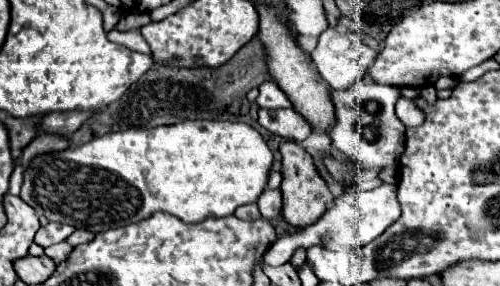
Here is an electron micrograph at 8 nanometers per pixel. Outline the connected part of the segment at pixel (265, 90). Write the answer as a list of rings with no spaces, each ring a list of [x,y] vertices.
[[[265,82],[259,86],[257,106],[259,108],[291,108],[291,102],[275,82]]]

